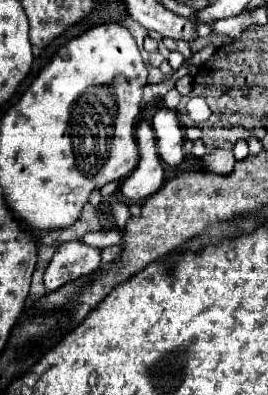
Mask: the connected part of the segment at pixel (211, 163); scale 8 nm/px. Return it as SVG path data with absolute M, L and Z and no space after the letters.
M214 148L210 154L204 156L204 166L210 172L218 172L218 174L230 174L230 170L234 168L234 154L232 150L226 148Z

